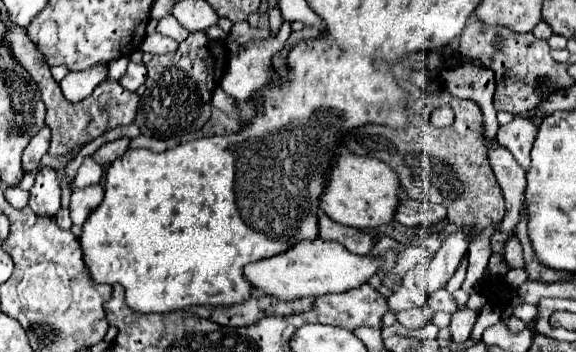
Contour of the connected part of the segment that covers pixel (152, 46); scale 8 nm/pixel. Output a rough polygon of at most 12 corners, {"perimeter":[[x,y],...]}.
{"perimeter":[[162,34],[144,38],[140,50],[150,54],[176,52],[178,42]]}

